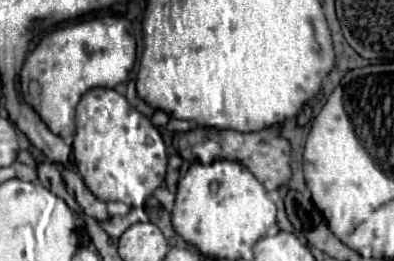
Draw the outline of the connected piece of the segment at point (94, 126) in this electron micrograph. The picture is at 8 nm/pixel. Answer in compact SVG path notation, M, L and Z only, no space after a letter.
M107 87L87 91L77 105L73 159L89 191L107 203L123 201L131 207L143 207L145 199L165 181L167 151L161 133L121 93Z

